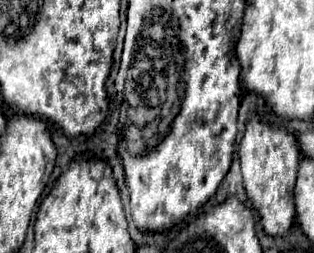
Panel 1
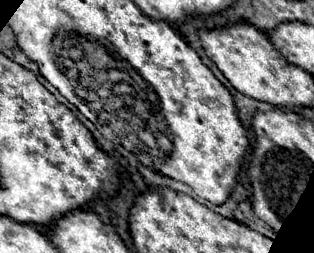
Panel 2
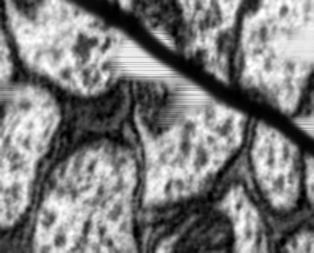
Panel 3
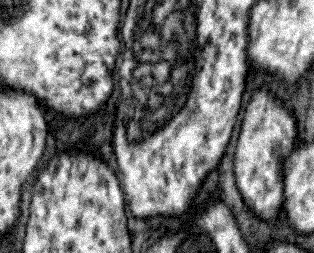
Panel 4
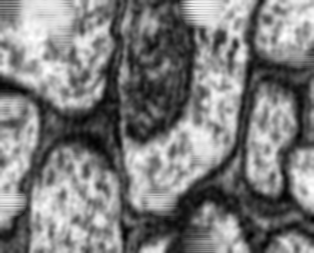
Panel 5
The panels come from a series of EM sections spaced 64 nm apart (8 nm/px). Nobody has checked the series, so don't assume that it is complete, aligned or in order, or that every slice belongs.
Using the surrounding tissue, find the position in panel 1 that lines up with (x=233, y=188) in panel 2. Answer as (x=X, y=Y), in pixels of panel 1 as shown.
(x=157, y=228)

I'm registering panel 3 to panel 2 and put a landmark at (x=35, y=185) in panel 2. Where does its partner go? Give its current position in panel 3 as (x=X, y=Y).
(x=54, y=43)

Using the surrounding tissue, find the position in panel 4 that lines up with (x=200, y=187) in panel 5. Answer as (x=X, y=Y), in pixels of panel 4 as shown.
(x=195, y=187)

